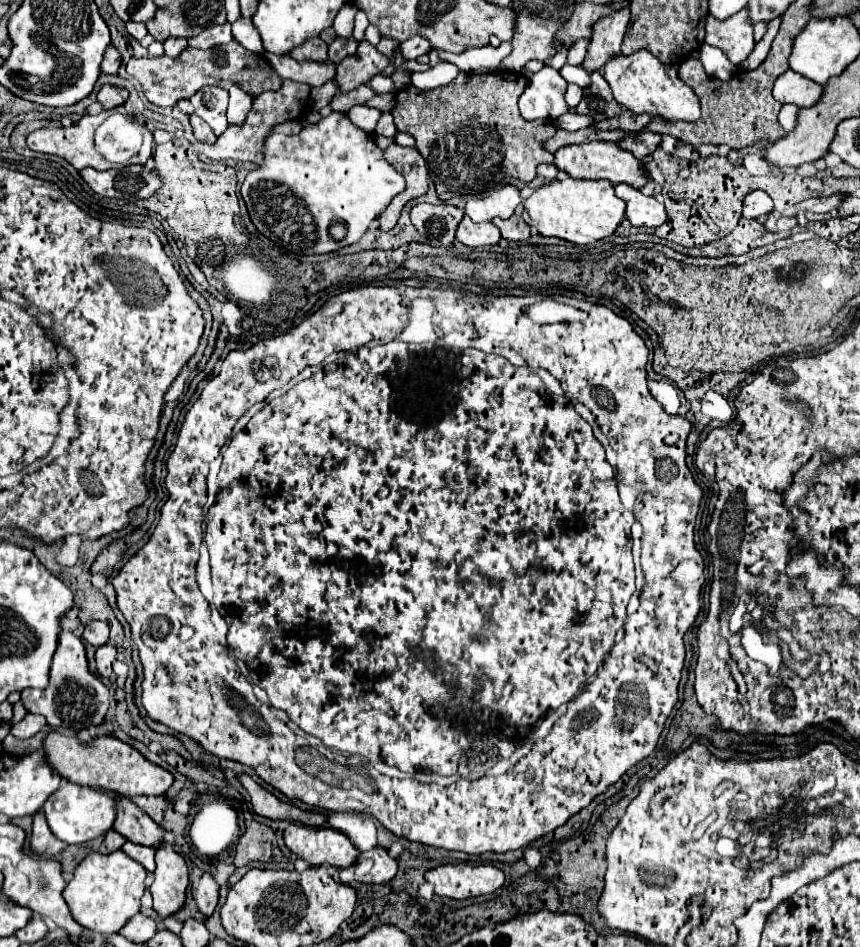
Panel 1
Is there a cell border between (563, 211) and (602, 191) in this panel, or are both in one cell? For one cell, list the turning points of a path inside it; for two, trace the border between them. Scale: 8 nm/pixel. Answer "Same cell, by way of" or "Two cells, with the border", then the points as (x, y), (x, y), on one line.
Same cell, by way of (585, 205)

